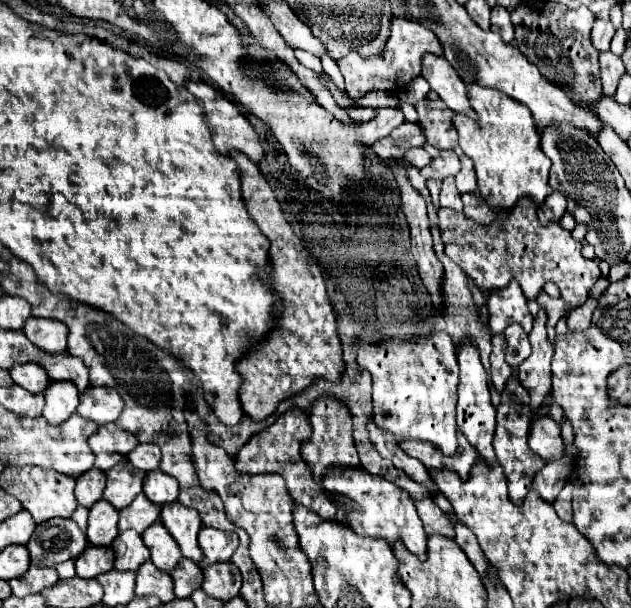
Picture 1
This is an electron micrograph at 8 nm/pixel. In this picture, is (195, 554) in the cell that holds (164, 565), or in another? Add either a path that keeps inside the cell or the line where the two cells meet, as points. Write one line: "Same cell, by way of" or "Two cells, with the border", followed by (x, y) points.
Two cells, with the border (159, 519), (162, 521), (163, 527), (166, 527), (166, 530), (170, 533), (170, 536), (178, 543), (183, 557)

